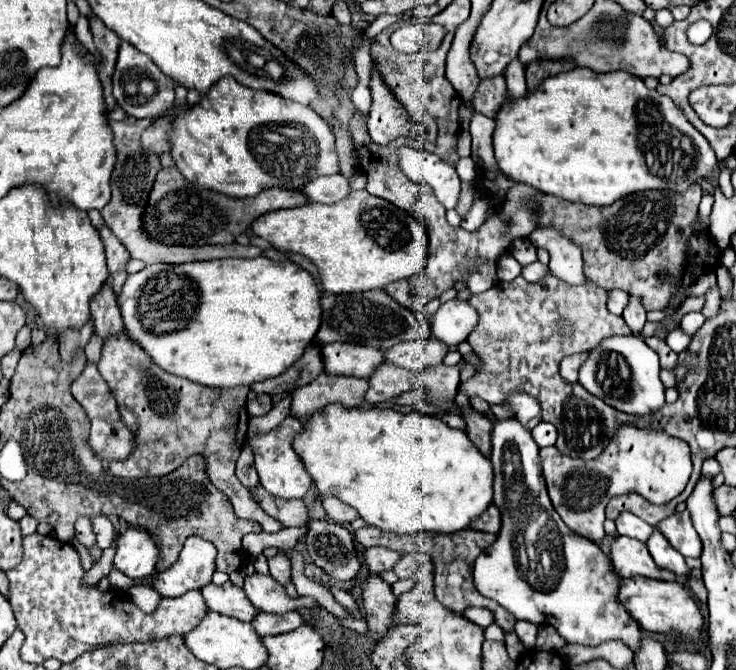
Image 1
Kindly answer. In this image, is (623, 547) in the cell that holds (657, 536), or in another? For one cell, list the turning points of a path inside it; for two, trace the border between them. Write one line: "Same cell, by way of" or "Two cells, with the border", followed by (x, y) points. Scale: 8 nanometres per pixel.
Two cells, with the border (646, 543), (654, 562), (658, 566), (667, 568), (669, 571), (674, 572), (674, 574), (687, 577)

